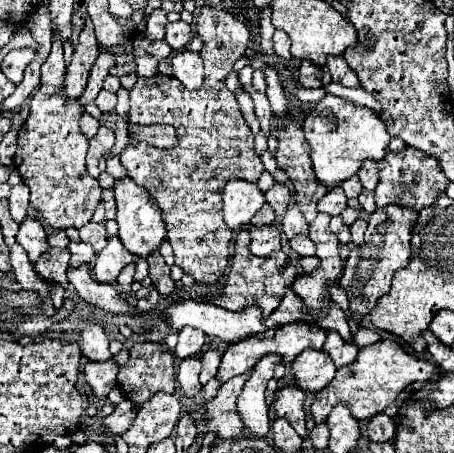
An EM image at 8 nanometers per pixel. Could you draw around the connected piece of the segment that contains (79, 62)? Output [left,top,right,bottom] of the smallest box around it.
[64,17,100,99]

